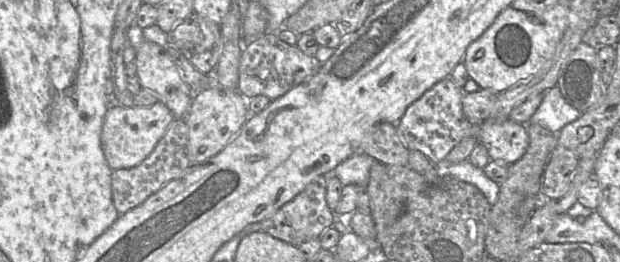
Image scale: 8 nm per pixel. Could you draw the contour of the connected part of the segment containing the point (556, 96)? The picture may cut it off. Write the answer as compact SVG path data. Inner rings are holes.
M555 86L544 92L543 100L529 123L543 126L559 133L564 126L579 119L582 113L568 104L560 89Z

